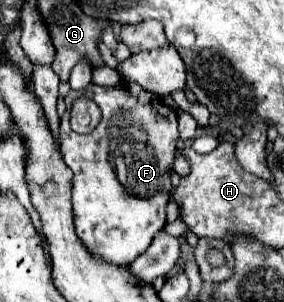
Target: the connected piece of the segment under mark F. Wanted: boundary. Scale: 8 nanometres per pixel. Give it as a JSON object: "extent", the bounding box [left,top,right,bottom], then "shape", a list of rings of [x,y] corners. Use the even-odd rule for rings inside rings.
{"extent":[60,83,178,265],"shape":[[[90,83],[82,91],[70,91],[66,97],[66,113],[60,119],[60,149],[66,165],[74,171],[72,179],[72,205],[74,205],[74,225],[76,235],[86,243],[90,253],[102,257],[114,265],[128,265],[150,245],[152,237],[166,223],[166,203],[170,199],[170,175],[172,161],[176,157],[178,123],[176,111],[164,105],[158,95],[150,95],[136,83],[126,83],[120,87],[100,87]],[[76,95],[86,95],[98,103],[102,109],[102,121],[88,133],[72,133],[70,129],[70,107]]]}

